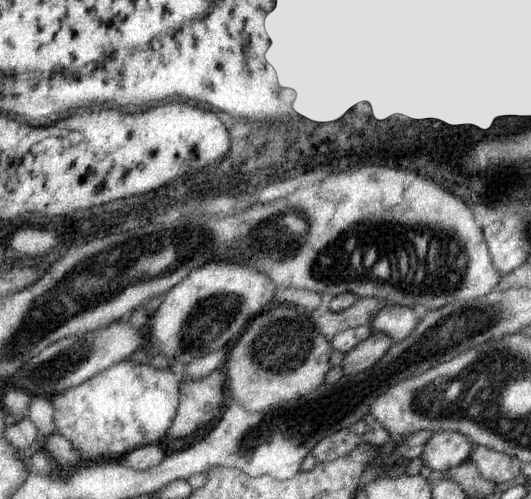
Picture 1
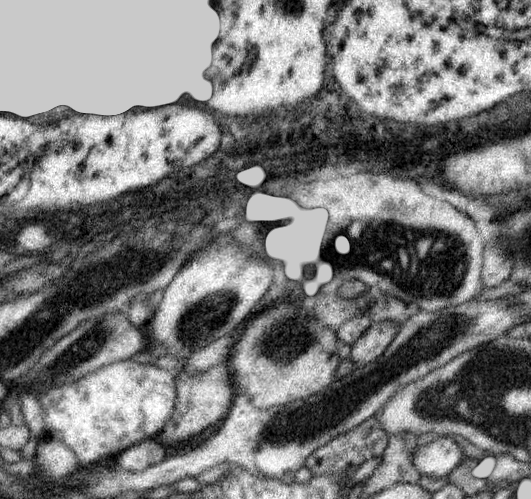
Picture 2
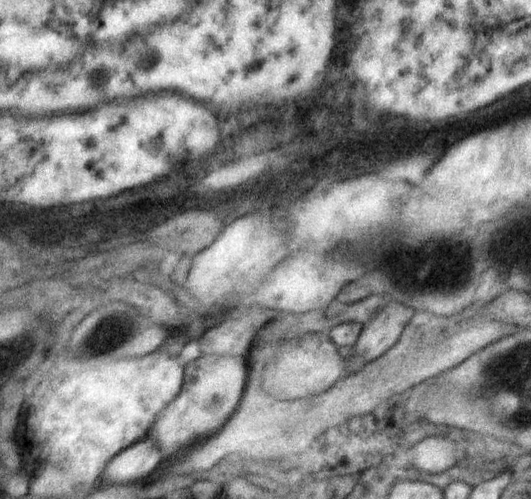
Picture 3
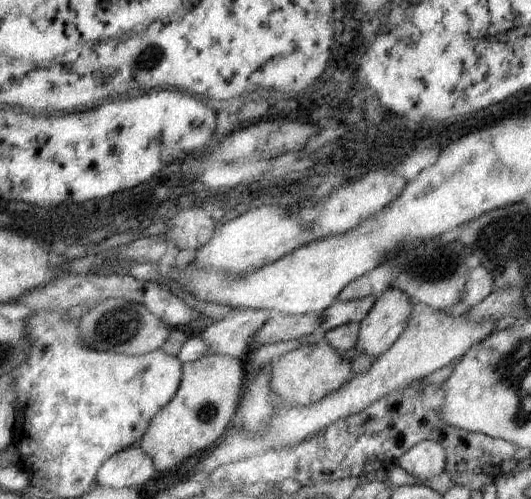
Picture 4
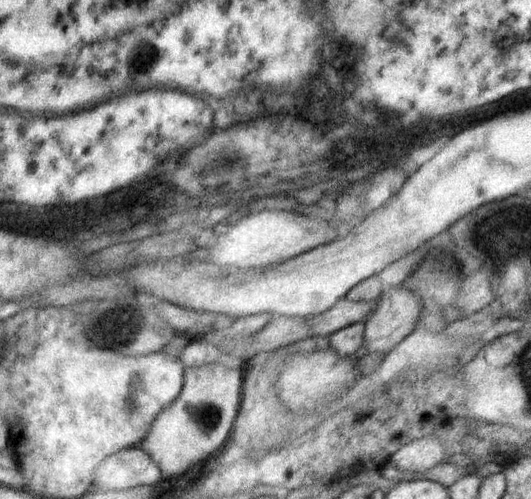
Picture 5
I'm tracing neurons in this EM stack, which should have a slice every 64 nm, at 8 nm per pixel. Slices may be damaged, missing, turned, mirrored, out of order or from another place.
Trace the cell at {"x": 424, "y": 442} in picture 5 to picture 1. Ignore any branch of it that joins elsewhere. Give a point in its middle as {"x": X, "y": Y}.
{"x": 444, "y": 450}

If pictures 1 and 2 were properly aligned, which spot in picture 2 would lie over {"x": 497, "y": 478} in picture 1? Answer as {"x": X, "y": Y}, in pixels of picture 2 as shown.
{"x": 496, "y": 479}

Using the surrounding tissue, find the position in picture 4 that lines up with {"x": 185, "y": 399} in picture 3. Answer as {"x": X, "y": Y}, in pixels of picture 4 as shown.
{"x": 180, "y": 406}

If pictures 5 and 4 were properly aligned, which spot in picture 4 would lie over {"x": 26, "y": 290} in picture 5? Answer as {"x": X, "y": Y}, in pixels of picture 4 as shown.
{"x": 36, "y": 291}

